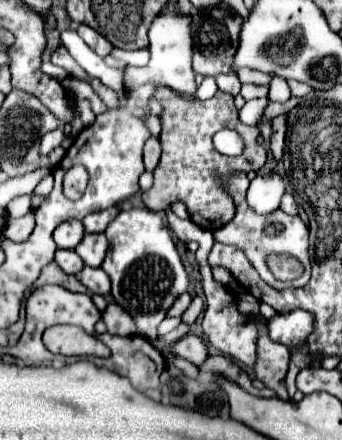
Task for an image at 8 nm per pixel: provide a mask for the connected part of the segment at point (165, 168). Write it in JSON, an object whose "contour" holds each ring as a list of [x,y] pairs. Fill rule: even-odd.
{"contour":[[[162,86],[155,91],[154,98],[162,104],[162,158],[154,170],[154,186],[142,194],[142,200],[154,212],[164,210],[166,206],[180,200],[188,206],[190,220],[196,226],[214,232],[234,218],[234,202],[222,190],[218,176],[228,174],[232,170],[260,170],[266,164],[266,150],[264,146],[256,144],[260,132],[258,128],[246,126],[238,120],[234,96],[224,94],[220,90],[212,100],[194,102],[182,100],[180,95],[169,87]],[[222,128],[230,128],[244,138],[244,150],[240,156],[224,156],[212,146],[212,136]]]}

